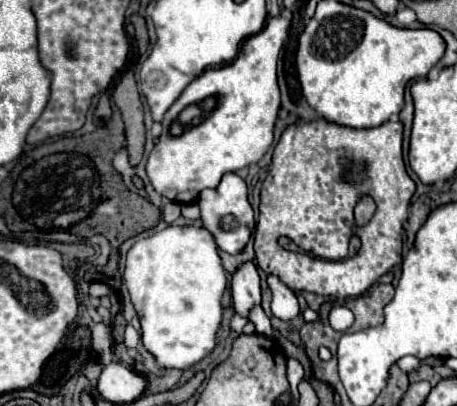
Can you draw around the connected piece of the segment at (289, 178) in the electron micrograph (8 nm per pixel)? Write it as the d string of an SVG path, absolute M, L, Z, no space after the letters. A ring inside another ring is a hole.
M321 117L289 125L273 149L265 183L262 185L259 180L253 188L251 204L256 219L259 213L257 231L252 232L248 244L239 254L218 251L225 270L233 274L239 265L257 257L257 265L265 273L277 275L289 289L311 291L339 301L367 291L367 287L383 273L401 263L401 233L409 201L415 193L415 183L403 163L401 141L403 123L399 119L389 119L389 123L371 127L369 131L337 127L337 123L325 123ZM363 195L375 201L377 213L365 227L355 227L353 207ZM353 233L361 237L361 249L349 259L343 257L343 251L347 251ZM281 235L287 235L299 247L313 247L313 251L293 253L291 263L291 251L277 245ZM309 253L317 255L317 263L311 265Z

